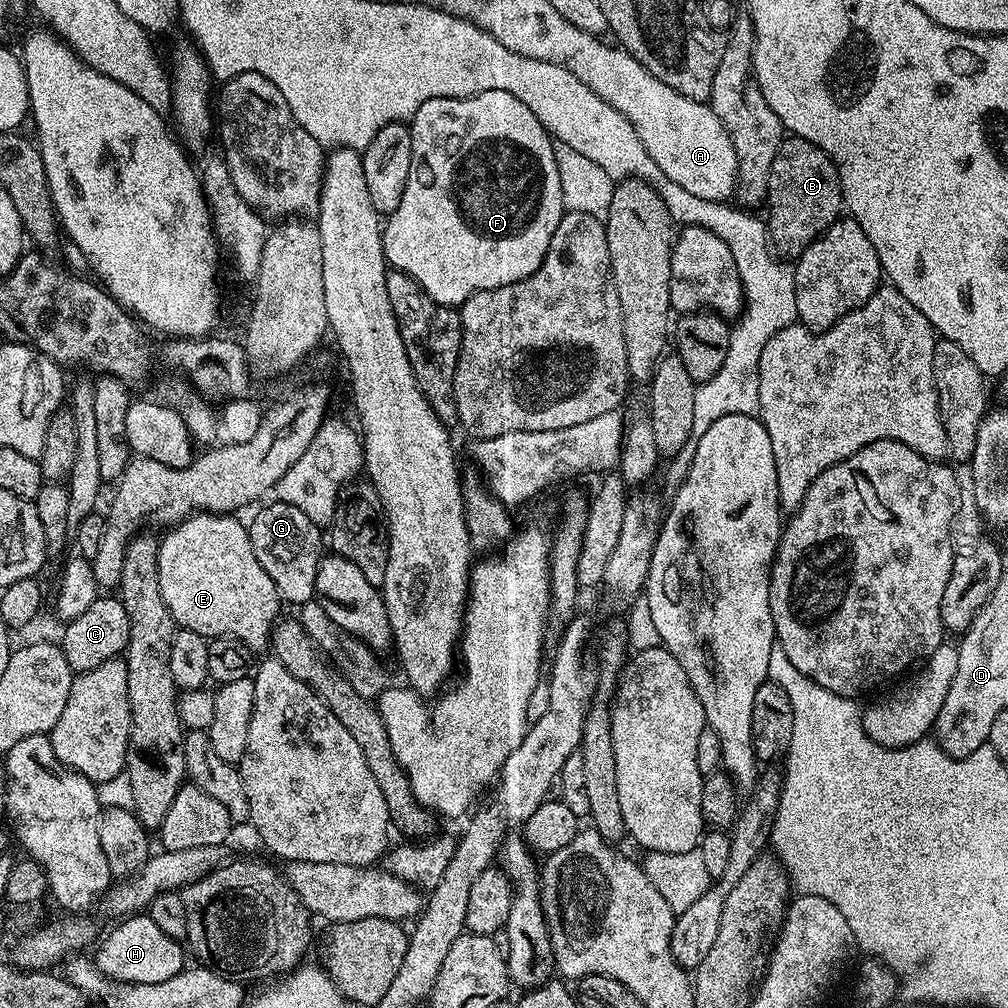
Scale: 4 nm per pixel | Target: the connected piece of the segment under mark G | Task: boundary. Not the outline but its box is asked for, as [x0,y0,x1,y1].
[247,502,326,606]

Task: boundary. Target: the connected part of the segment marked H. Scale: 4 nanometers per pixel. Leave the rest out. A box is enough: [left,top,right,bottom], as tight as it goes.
[94,914,186,984]

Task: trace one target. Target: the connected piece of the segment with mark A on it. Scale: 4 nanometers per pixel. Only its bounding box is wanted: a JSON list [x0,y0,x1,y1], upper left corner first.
[564,32,736,201]

